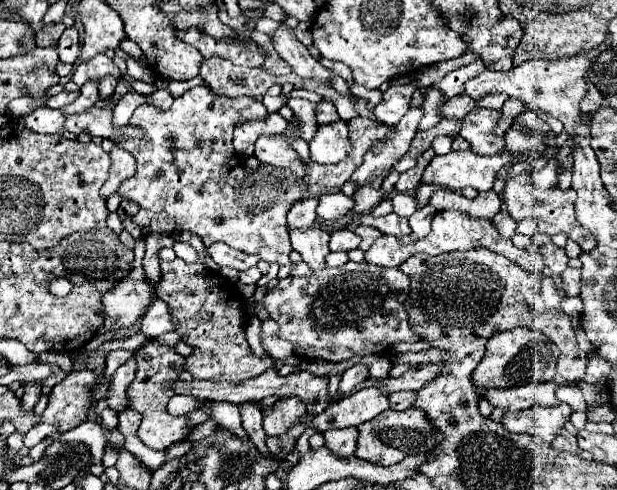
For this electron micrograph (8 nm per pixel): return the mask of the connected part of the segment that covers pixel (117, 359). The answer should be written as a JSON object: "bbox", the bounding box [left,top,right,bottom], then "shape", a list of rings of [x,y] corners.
{"bbox":[105,349,133,379],"shape":[[[125,349],[111,351],[111,353],[107,355],[107,369],[105,369],[105,377],[109,379],[109,377],[117,371],[117,367],[121,367],[123,363],[127,363],[131,357],[133,357],[133,353],[131,353],[131,351],[125,351]]]}

